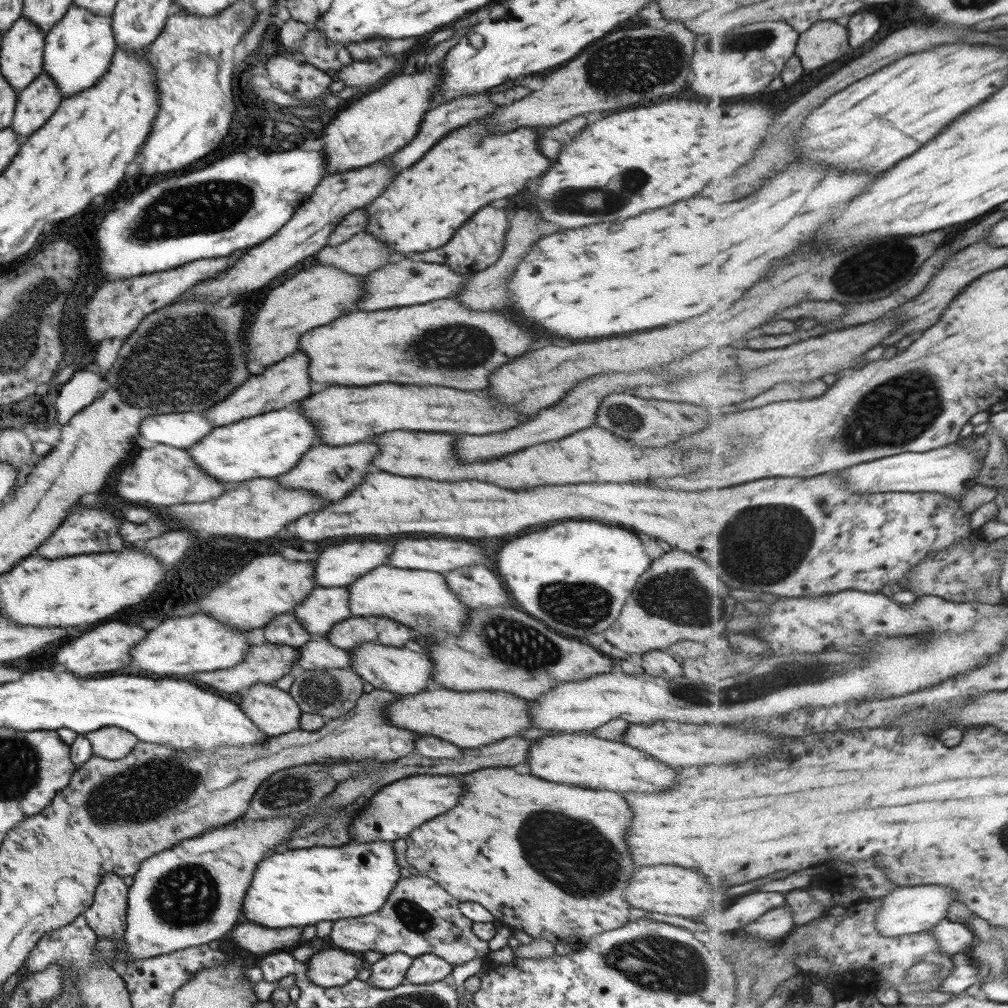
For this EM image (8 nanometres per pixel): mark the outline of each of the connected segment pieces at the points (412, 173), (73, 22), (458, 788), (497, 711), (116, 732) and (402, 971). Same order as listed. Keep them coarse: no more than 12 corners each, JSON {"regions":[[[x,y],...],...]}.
{"regions":[[[478,119],[398,173],[364,232],[398,257],[444,246],[550,162],[540,132]],[[74,4],[44,39],[62,99],[92,88],[117,44],[112,16]],[[464,774],[382,786],[351,820],[353,840],[406,839],[463,796]],[[434,687],[391,726],[478,748],[533,728],[526,699]],[[117,727],[88,732],[93,754],[123,759],[139,742]],[[384,955],[370,965],[367,982],[392,989],[406,982],[414,958]]]}

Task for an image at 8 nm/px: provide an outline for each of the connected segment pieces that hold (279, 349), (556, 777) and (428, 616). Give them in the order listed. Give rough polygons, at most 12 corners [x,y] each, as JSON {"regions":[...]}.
{"regions":[[[314,265],[268,292],[246,364],[272,366],[298,338],[355,308],[364,276]],[[592,733],[537,738],[531,774],[588,790],[660,792],[676,767]],[[384,564],[346,587],[352,617],[436,643],[470,610],[438,572]]]}

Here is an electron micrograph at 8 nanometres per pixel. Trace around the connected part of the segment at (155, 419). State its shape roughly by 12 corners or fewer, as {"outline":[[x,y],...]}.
{"outline":[[194,411],[148,415],[140,436],[190,450],[212,429]]}

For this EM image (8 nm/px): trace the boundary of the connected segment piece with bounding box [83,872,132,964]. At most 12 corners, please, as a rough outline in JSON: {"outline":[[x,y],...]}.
{"outline":[[108,872],[83,912],[97,939],[128,964],[124,930],[129,887]]}

